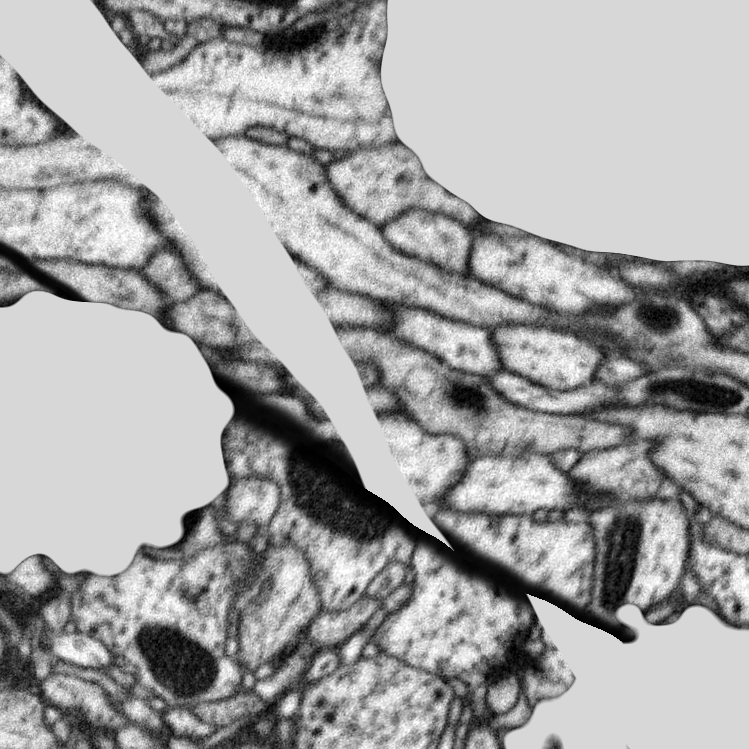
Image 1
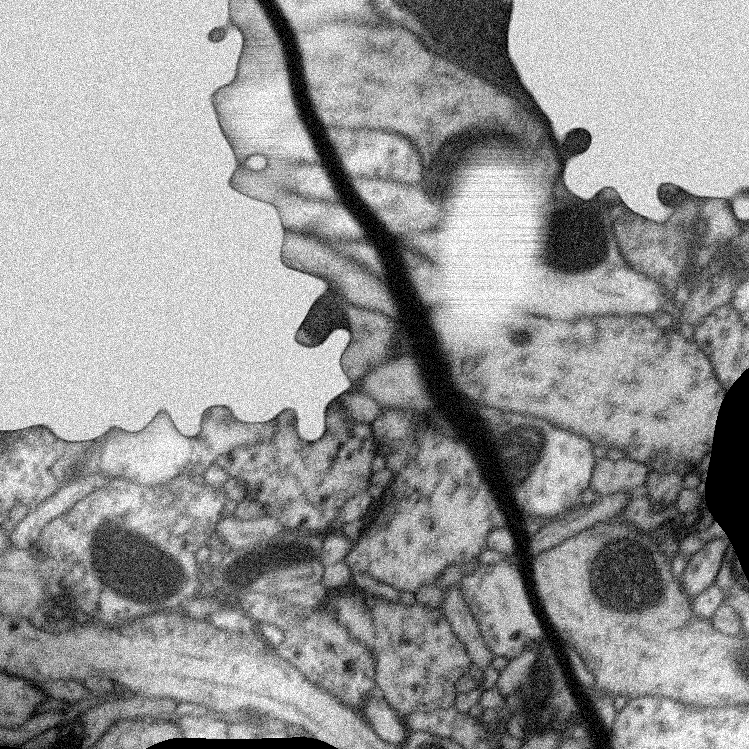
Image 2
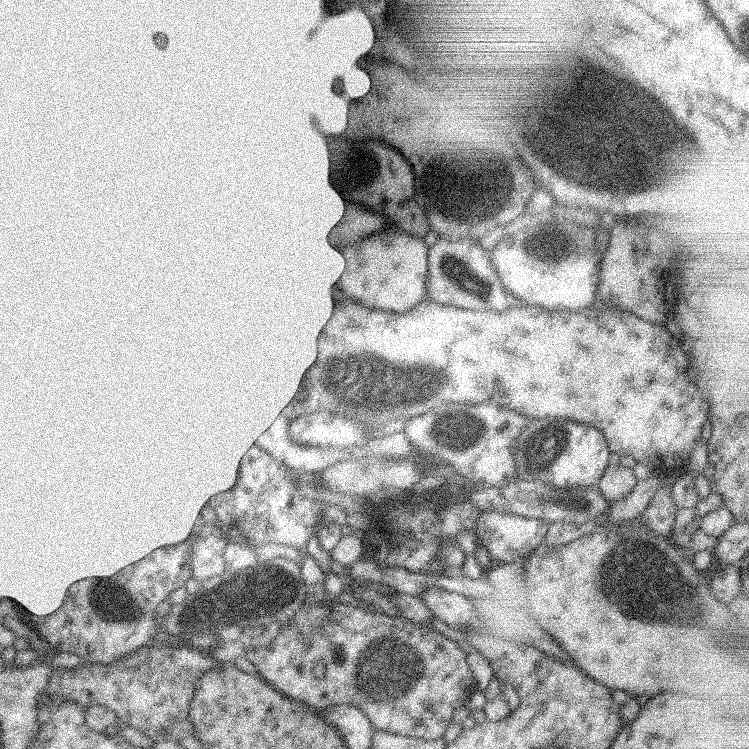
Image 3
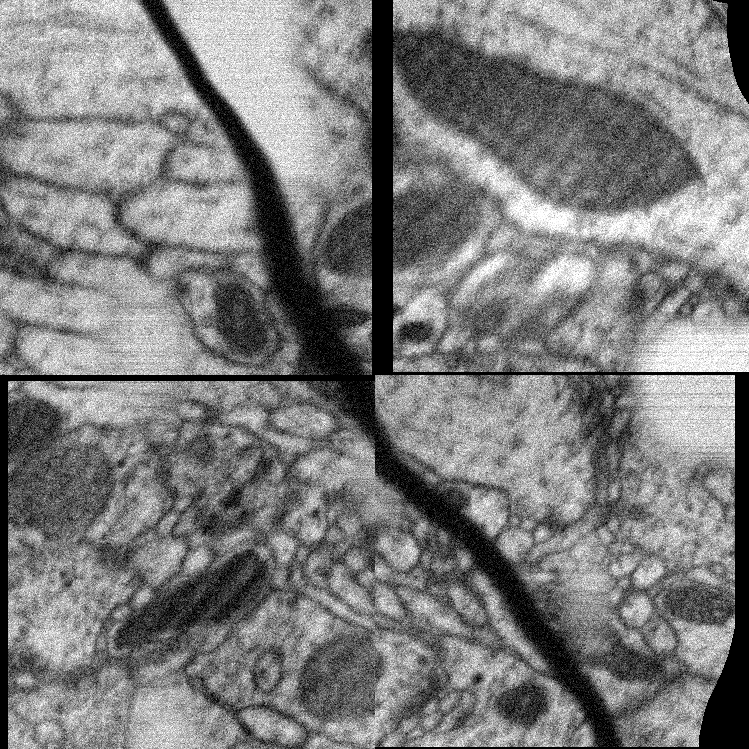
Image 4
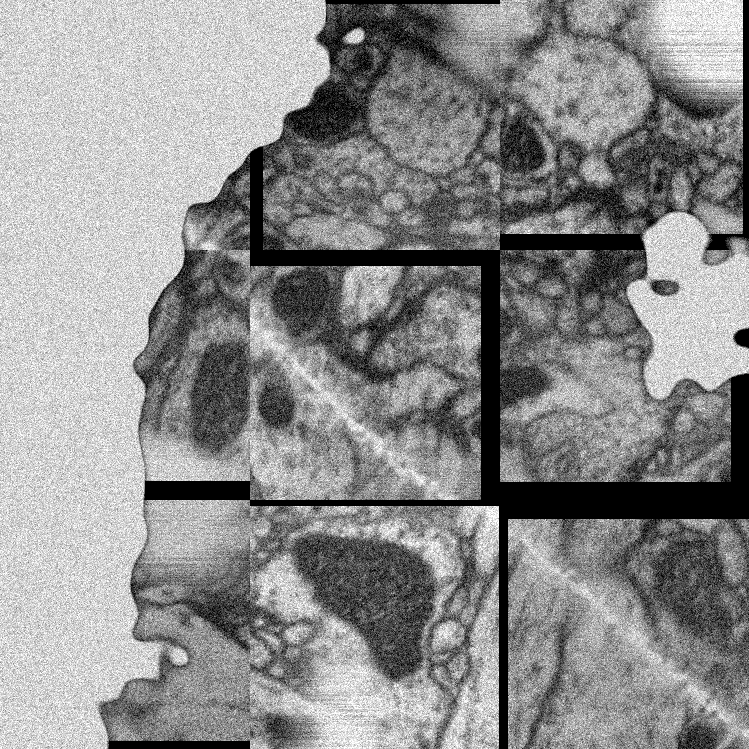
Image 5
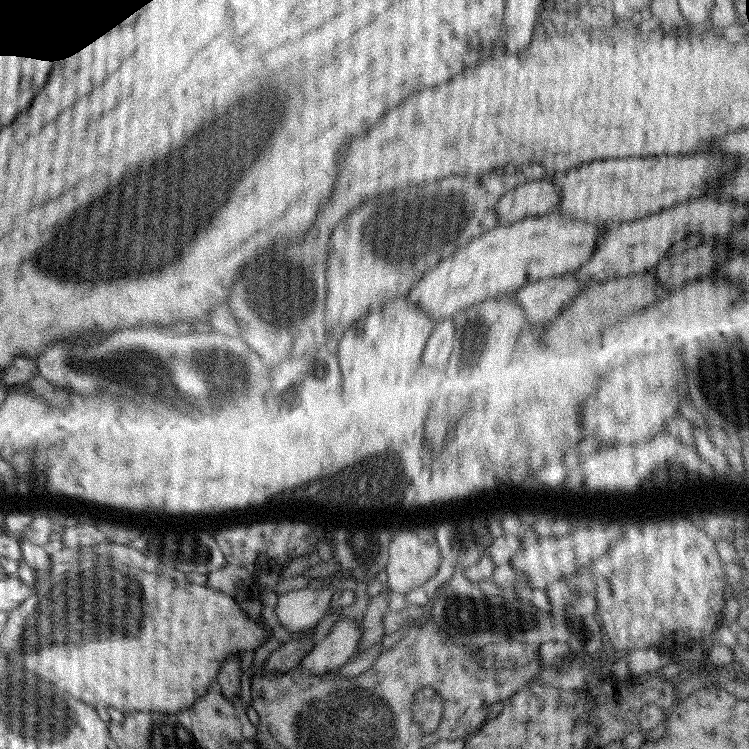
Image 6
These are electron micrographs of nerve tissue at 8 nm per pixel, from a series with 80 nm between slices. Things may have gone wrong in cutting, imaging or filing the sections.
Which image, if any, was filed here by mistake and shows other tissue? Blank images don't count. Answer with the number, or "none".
5

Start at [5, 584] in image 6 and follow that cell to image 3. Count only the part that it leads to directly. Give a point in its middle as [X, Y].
[726, 580]

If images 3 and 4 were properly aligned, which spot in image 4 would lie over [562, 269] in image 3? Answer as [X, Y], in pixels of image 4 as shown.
[527, 305]

